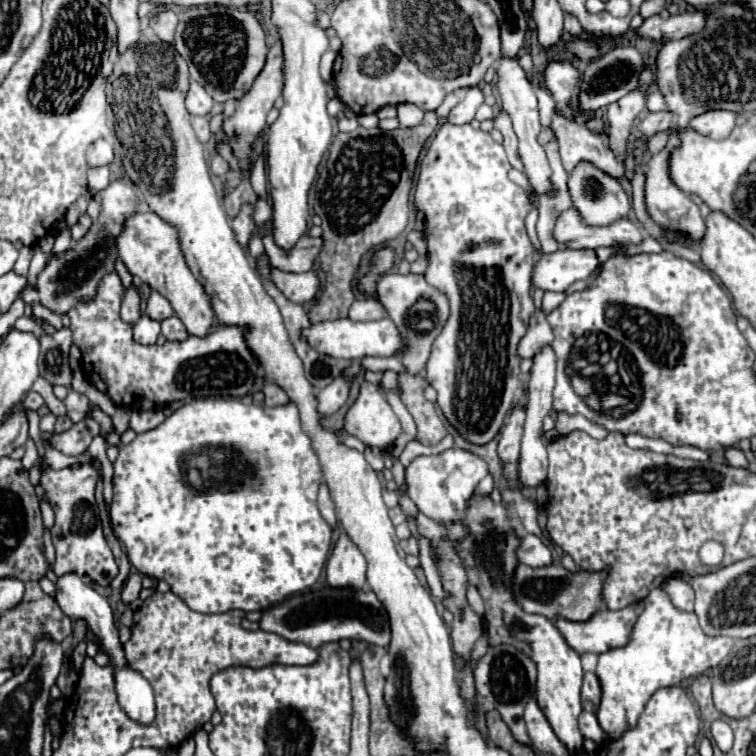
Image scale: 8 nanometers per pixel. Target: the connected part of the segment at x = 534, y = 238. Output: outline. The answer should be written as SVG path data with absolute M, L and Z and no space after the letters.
M530 209L528 217L524 219L524 227L526 227L526 233L528 233L530 241L534 243L534 247L540 249L540 241L538 241L538 235L536 235L536 219L538 219L538 209Z

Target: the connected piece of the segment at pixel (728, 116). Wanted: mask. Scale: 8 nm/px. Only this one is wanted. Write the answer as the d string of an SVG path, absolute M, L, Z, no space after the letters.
M706 111L690 119L690 127L712 139L726 139L734 127L736 113L732 111Z

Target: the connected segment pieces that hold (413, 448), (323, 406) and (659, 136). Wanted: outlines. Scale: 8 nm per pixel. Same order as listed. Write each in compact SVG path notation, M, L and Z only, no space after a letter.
M410 441L410 443L404 447L404 451L402 451L402 455L400 455L400 461L402 461L402 465L406 467L414 457L432 455L434 451L438 453L438 445L436 445L436 447L426 447L426 445L422 445L420 441Z
M338 375L328 387L318 391L318 411L322 415L332 415L340 409L340 405L346 403L348 399L348 377L346 375Z
M666 129L666 131L660 131L660 133L656 133L656 135L648 137L648 139L644 139L648 151L650 151L650 153L660 153L660 151L666 147L668 137L670 137L672 133L674 133L674 129Z

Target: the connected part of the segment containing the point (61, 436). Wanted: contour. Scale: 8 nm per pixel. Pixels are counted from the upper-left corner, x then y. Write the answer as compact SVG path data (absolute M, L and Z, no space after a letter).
M86 417L84 421L72 425L68 431L62 431L62 433L52 433L50 437L50 445L58 451L62 451L64 455L82 455L88 445L90 445L90 439L100 435L100 425L92 419L92 417Z

